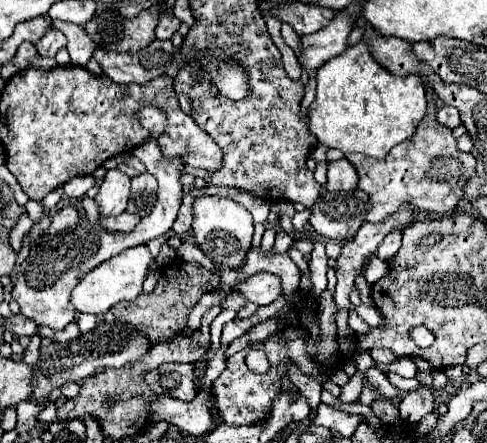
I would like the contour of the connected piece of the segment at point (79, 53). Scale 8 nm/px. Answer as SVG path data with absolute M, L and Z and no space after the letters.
M51 21L51 25L57 29L61 29L67 37L67 51L71 55L71 63L85 67L91 59L91 53L95 51L97 45L93 45L93 39L85 33L83 27L73 25L73 23L65 23L65 21Z

